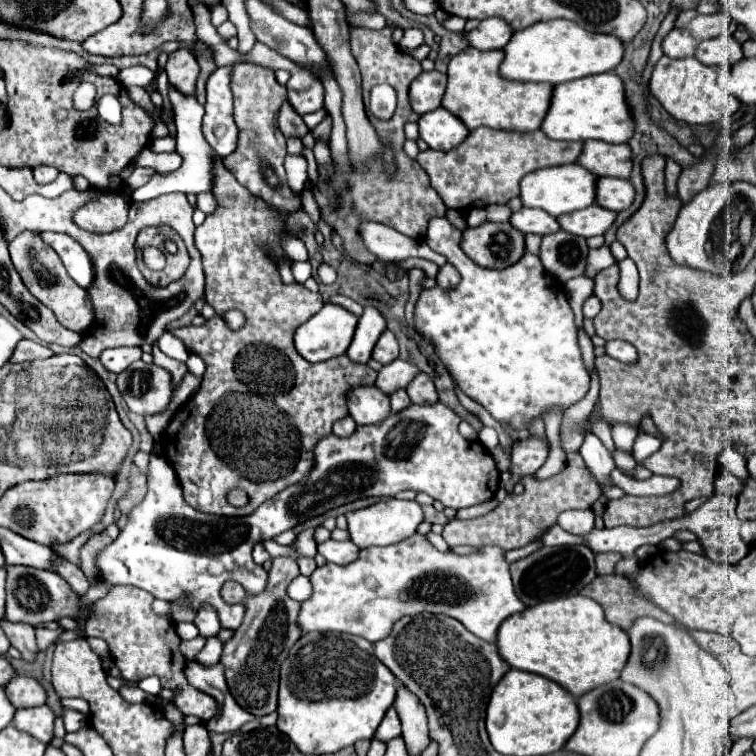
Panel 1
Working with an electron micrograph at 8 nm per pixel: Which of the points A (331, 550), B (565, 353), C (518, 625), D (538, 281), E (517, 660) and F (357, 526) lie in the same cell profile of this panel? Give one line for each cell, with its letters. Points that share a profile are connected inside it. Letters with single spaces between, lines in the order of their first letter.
A
B D
C E
F

